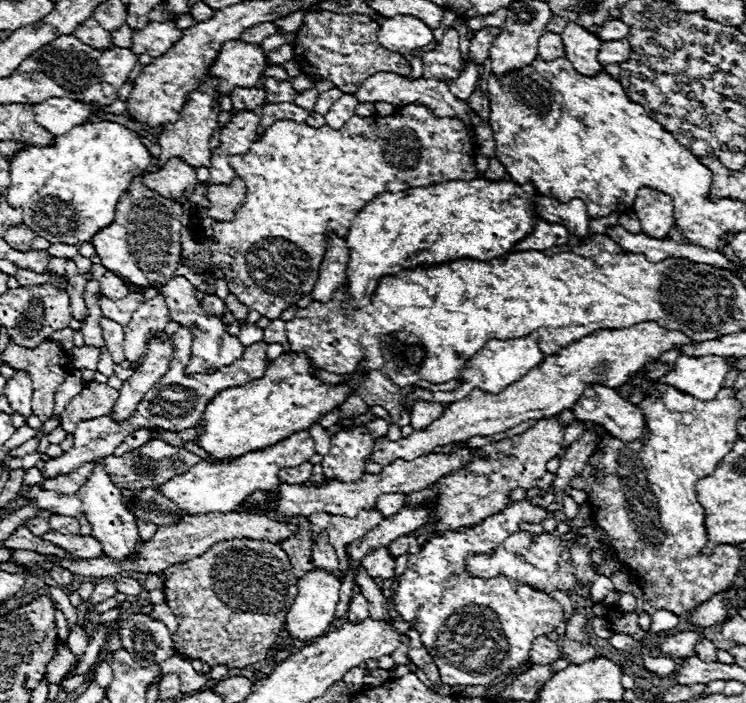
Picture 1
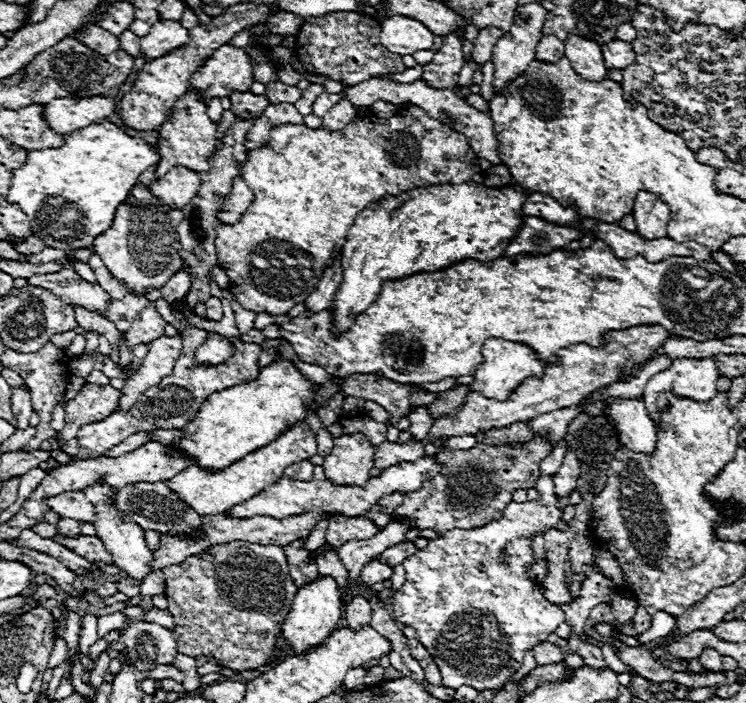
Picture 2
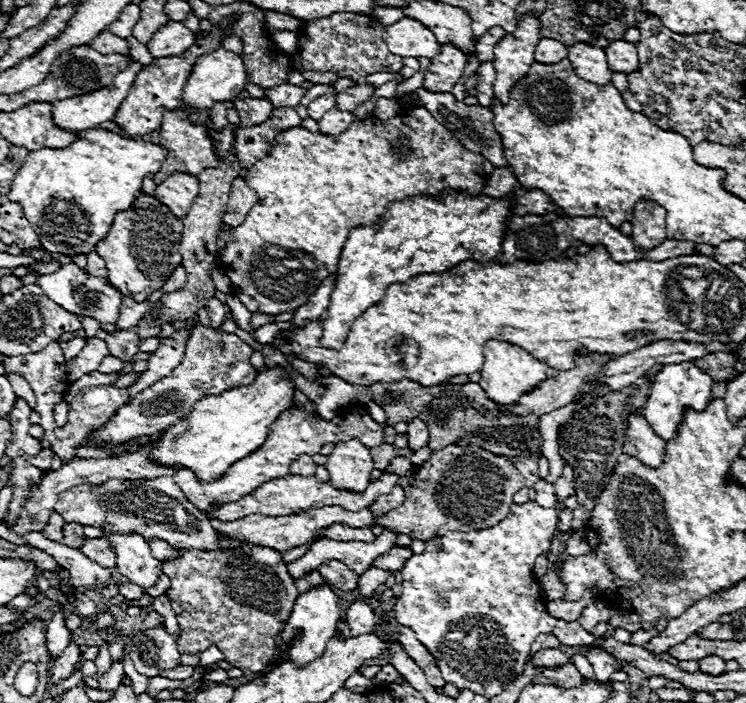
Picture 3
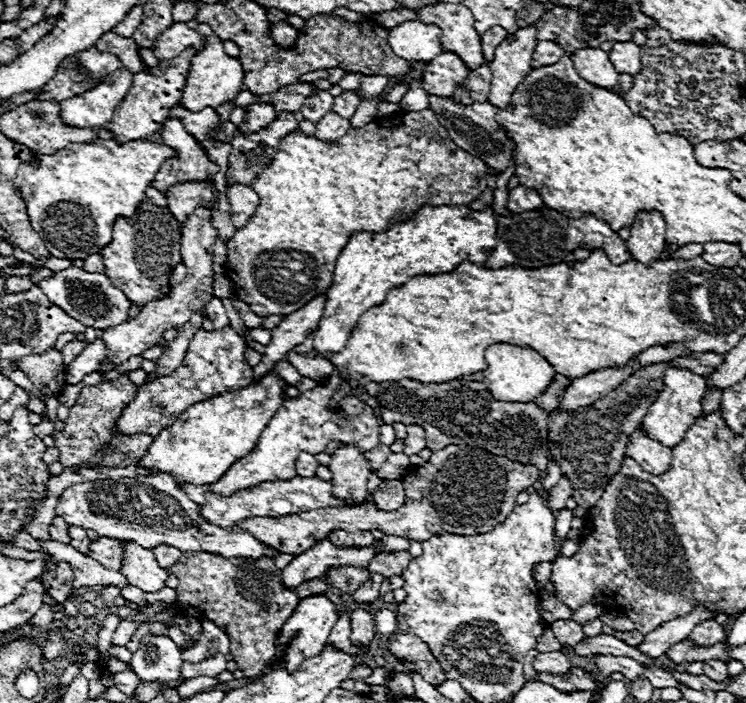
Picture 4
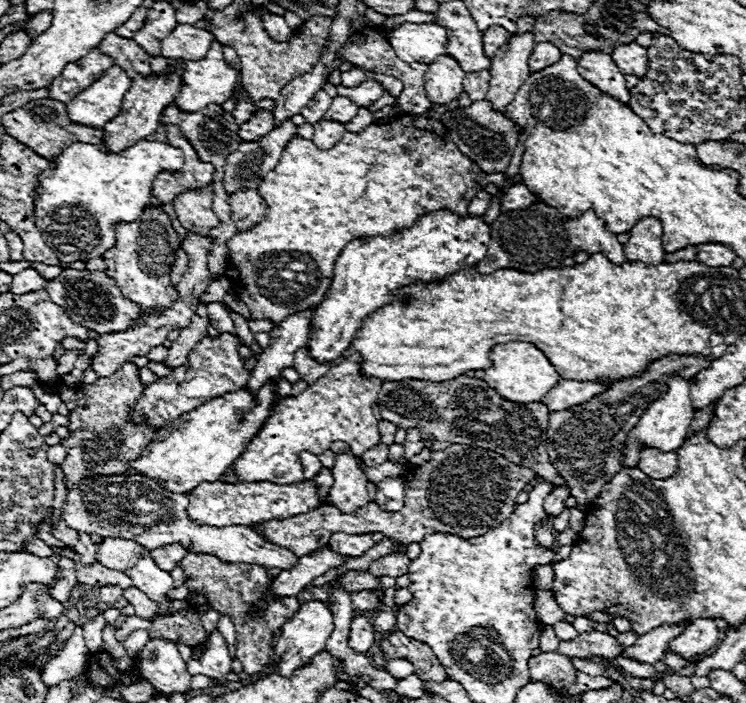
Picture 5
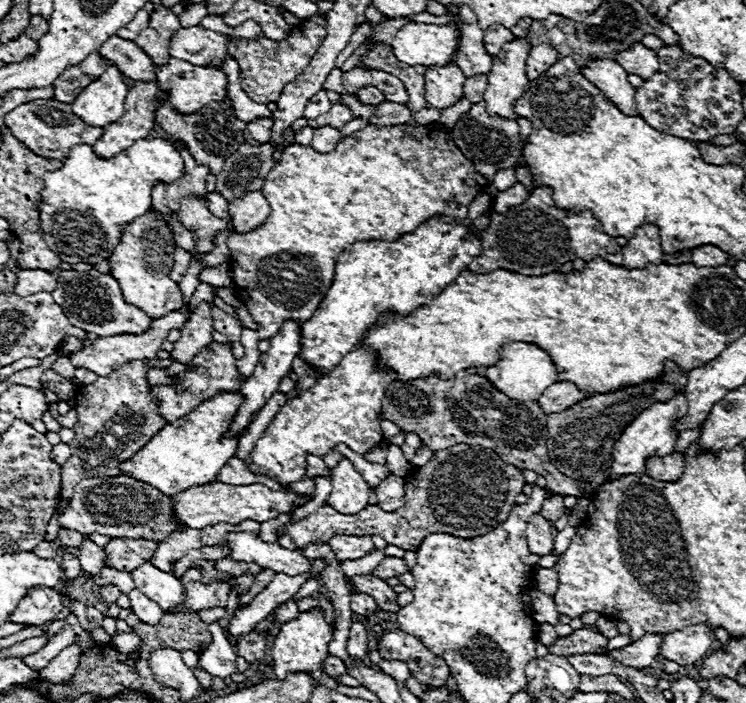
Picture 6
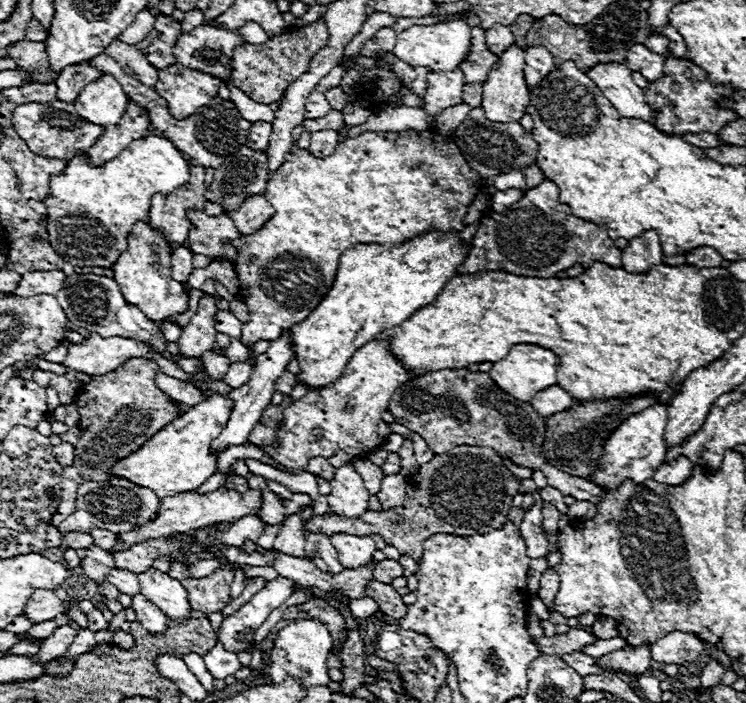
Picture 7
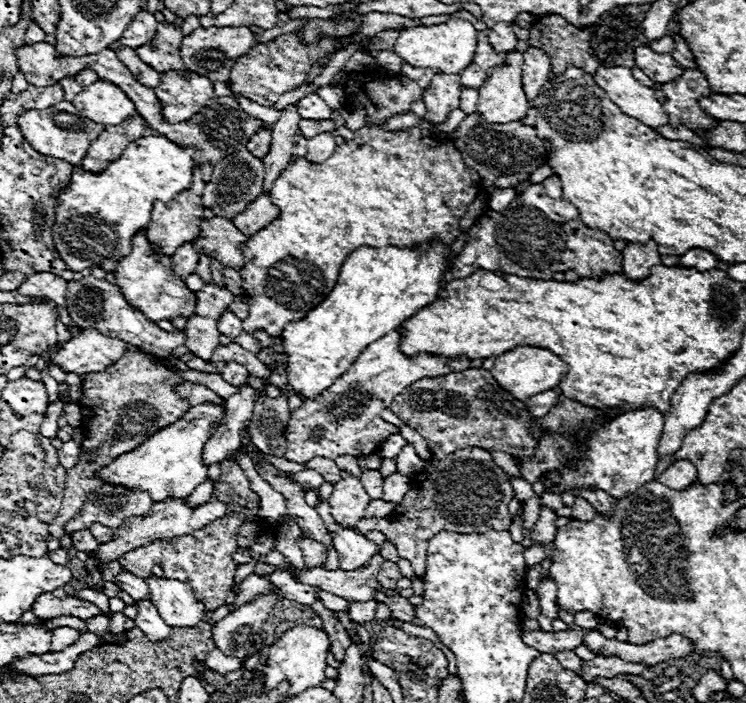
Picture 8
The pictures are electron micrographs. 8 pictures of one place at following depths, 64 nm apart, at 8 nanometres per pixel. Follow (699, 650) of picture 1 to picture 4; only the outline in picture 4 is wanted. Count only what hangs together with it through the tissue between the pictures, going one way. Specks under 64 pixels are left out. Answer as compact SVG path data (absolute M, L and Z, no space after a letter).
M706 660L704 662L704 674L708 676L708 678L712 678L712 680L726 680L730 674L728 674L728 670L726 670L726 662L722 662L722 660Z

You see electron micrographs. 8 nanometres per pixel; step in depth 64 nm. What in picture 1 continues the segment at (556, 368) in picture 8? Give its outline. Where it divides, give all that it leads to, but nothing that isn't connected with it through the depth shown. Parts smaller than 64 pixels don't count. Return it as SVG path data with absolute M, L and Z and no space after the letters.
M526 336L526 338L514 338L514 340L488 340L486 346L480 352L476 352L476 356L472 356L468 360L468 364L460 370L458 380L462 380L462 382L454 390L450 390L450 392L429 392L426 389L417 389L408 394L406 405L411 407L420 399L450 404L452 400L456 402L456 400L468 396L468 392L472 392L472 388L480 388L484 392L494 392L496 394L496 392L504 390L508 384L526 376L532 368L540 366L542 362L544 362L544 352L540 352L540 348L538 348L538 336Z

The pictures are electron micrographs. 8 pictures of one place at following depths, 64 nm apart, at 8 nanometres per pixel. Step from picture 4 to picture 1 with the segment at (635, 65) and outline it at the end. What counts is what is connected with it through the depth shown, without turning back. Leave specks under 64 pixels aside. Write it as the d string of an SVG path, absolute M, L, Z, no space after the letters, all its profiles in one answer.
M612 40L612 42L602 42L600 46L600 54L598 54L598 60L602 66L608 66L608 64L620 64L620 62L626 62L630 58L630 44L628 40Z

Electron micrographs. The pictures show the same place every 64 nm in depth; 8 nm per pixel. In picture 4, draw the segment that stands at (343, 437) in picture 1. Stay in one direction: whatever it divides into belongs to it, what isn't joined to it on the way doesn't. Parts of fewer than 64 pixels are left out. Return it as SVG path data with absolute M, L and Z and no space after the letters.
M342 444L338 450L330 454L328 470L332 472L334 496L344 500L364 502L366 498L366 482L372 472L366 456L352 444Z

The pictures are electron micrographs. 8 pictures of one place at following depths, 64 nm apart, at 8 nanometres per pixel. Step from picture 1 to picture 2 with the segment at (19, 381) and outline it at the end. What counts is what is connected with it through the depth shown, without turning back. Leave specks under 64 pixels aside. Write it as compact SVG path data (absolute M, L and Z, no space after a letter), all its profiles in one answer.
M20 386L20 388L12 388L12 412L18 420L16 428L26 428L28 420L32 416L32 404L30 404L30 390L28 386Z

